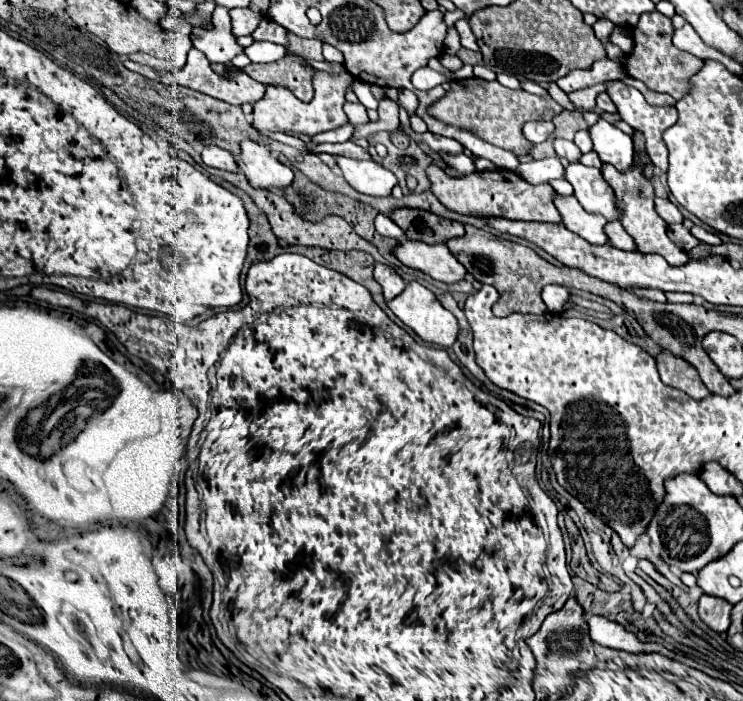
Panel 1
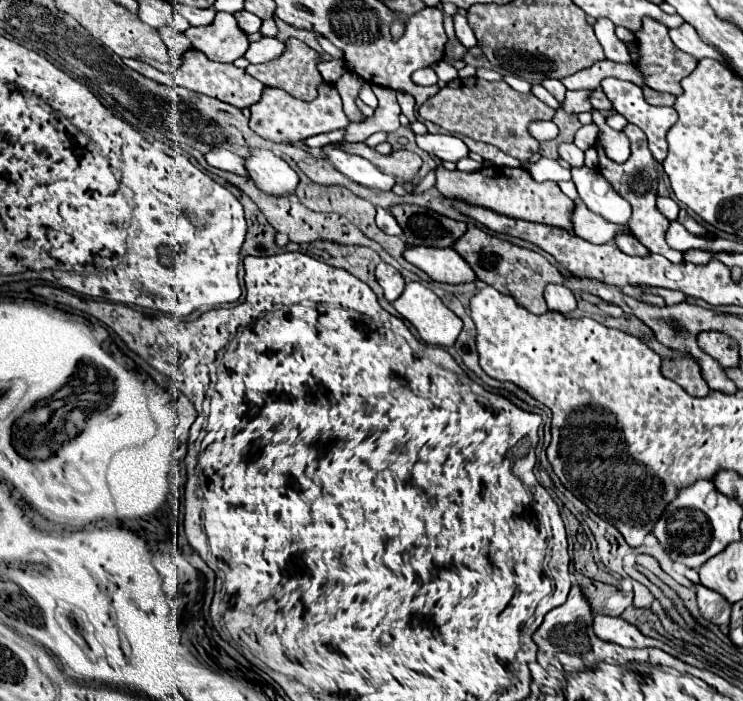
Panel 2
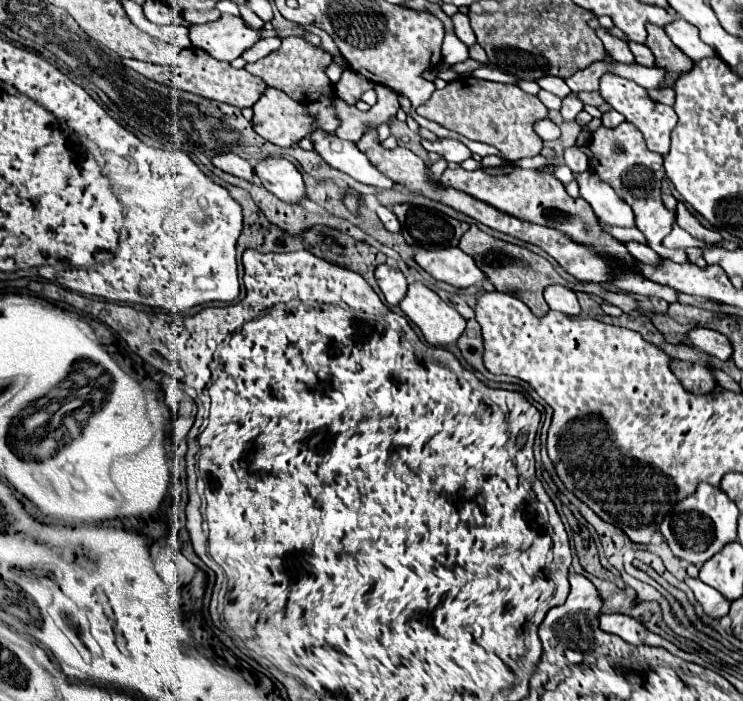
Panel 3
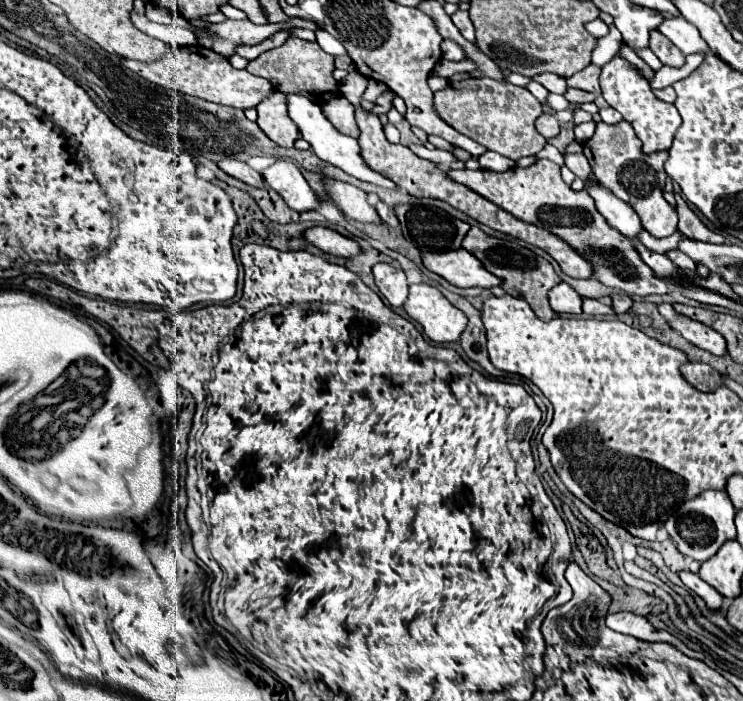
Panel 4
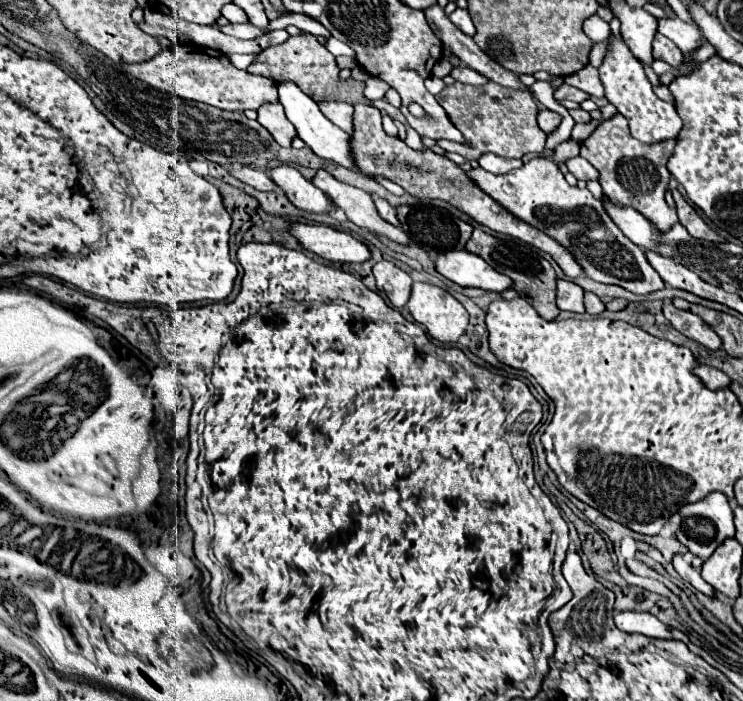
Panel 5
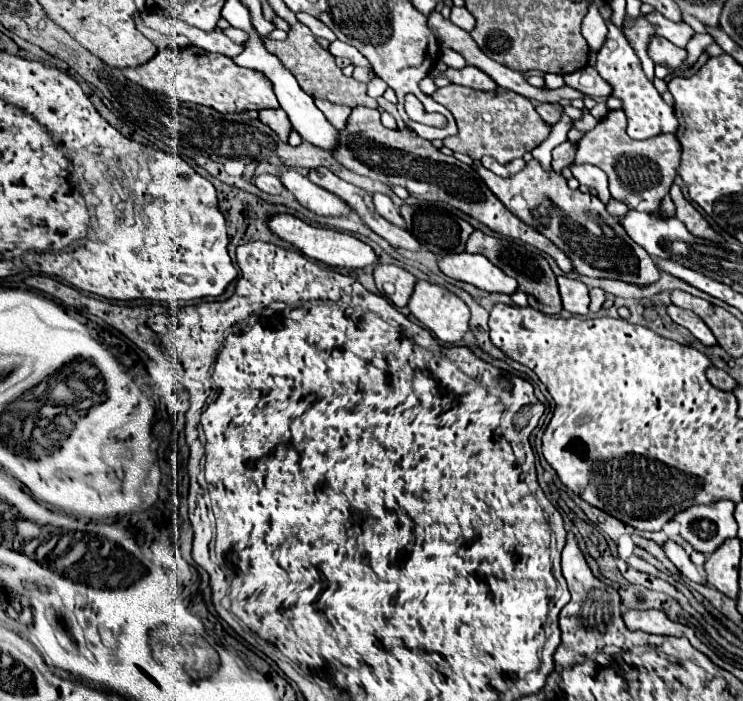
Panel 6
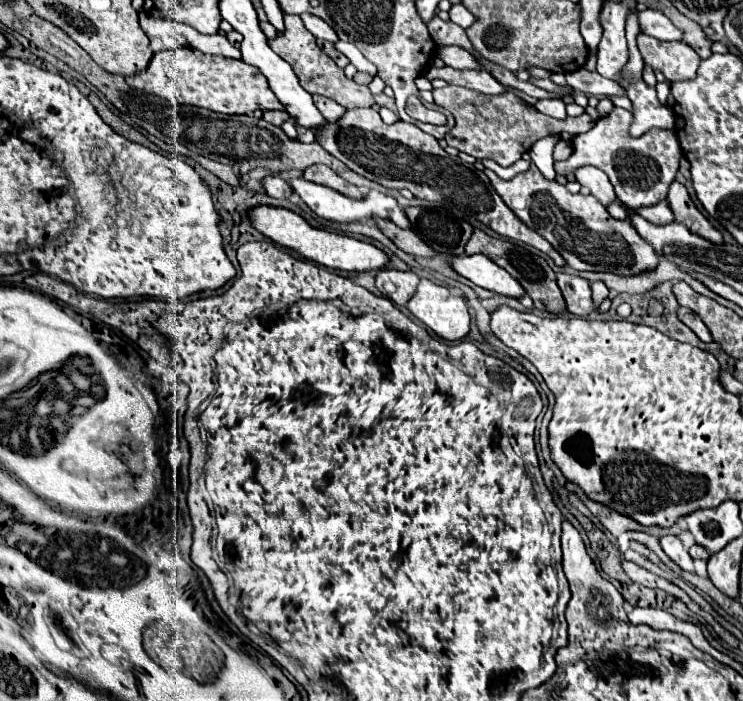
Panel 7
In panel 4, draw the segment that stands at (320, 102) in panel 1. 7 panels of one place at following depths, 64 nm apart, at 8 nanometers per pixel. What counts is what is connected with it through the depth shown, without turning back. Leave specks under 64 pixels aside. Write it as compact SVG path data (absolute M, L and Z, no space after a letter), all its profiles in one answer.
M274 92L272 96L268 96L266 100L262 100L256 106L258 112L258 120L256 124L268 134L270 140L274 140L278 146L282 148L292 148L294 140L300 138L296 124L288 118L286 112L286 102L284 102L284 94L282 92Z

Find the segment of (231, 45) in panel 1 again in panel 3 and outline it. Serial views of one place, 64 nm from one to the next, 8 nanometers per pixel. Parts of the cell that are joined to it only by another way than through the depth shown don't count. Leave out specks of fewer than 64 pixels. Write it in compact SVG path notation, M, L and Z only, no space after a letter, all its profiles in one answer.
M222 14L216 22L190 26L190 40L196 48L206 50L214 58L232 62L262 38L262 30L264 28L250 28L238 16Z

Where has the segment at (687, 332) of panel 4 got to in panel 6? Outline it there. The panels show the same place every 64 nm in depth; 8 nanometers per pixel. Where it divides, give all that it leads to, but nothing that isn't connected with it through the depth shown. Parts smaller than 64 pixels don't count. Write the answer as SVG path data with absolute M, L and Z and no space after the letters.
M672 304L672 306L668 306L668 314L670 314L670 318L672 318L676 324L688 328L702 344L706 344L706 346L716 344L716 338L714 338L714 334L710 332L710 328L708 328L694 312L684 310L684 308L678 308L678 306Z

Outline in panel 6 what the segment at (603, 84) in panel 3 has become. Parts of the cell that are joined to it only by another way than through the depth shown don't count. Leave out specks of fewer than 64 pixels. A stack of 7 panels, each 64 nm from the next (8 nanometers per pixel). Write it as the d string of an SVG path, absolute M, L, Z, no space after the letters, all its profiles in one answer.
M612 18L606 20L608 26L608 36L596 56L596 70L598 74L614 88L614 96L618 96L624 106L622 110L626 110L628 116L628 136L634 140L644 140L656 134L664 134L664 132L676 132L676 116L674 116L674 108L668 106L662 96L658 94L658 90L654 88L652 82L648 82L648 78L644 78L640 60L636 58L636 52L632 50L630 42L626 40L622 26L616 26L612 22Z

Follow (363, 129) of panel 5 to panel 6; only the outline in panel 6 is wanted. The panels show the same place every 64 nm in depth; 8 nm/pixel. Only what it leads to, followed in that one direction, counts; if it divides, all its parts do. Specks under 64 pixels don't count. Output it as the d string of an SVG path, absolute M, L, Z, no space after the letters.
M354 108L348 116L348 124L344 126L344 132L340 134L340 162L362 176L368 176L372 180L384 182L386 186L404 186L412 196L428 202L446 202L464 214L476 218L478 222L486 224L490 230L510 236L514 240L522 240L546 254L550 254L560 270L568 274L572 270L572 262L568 256L556 248L548 238L544 238L540 232L532 230L528 224L520 222L502 202L492 194L490 188L482 182L476 168L456 160L454 156L442 154L430 140L420 138L410 128L396 128L390 130L382 126L380 112L372 108Z

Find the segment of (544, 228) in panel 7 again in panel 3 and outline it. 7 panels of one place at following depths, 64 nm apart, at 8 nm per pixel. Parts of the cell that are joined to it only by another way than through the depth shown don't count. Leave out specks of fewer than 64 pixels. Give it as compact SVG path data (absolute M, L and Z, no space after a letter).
M512 164L504 166L504 168L502 166L500 168L480 168L474 172L468 172L464 168L456 168L456 170L446 168L444 174L440 176L440 184L464 190L466 194L472 194L474 198L478 198L514 218L560 230L562 234L572 238L576 244L582 244L590 250L604 254L606 258L610 258L614 262L614 270L612 270L612 278L610 278L610 284L614 288L630 292L630 294L664 298L670 304L676 302L676 290L672 290L670 286L660 286L660 284L644 278L636 268L638 260L632 254L628 254L628 248L624 242L620 242L614 236L610 236L608 232L604 232L600 218L592 212L592 206L584 198L572 198L566 192L564 184L554 176L552 164L546 164L542 170L522 170Z

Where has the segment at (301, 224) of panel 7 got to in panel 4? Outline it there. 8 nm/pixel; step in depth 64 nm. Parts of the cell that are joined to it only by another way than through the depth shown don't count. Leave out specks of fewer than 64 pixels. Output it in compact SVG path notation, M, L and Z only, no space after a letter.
M314 226L304 232L304 240L316 248L320 248L324 254L336 256L336 258L354 258L362 254L362 248L354 238L342 236L336 230L324 228L324 226Z

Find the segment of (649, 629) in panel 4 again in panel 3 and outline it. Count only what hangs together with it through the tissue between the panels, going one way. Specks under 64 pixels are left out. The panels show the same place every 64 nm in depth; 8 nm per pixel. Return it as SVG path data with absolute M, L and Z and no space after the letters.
M602 614L600 626L602 626L602 630L606 630L610 634L618 634L620 638L624 638L630 644L636 644L636 646L638 644L662 646L662 648L670 650L672 654L676 654L676 656L692 662L692 654L690 652L684 652L674 642L662 638L660 634L650 632L648 628L644 628L644 624L640 620L636 620L632 616L626 616L626 614Z

